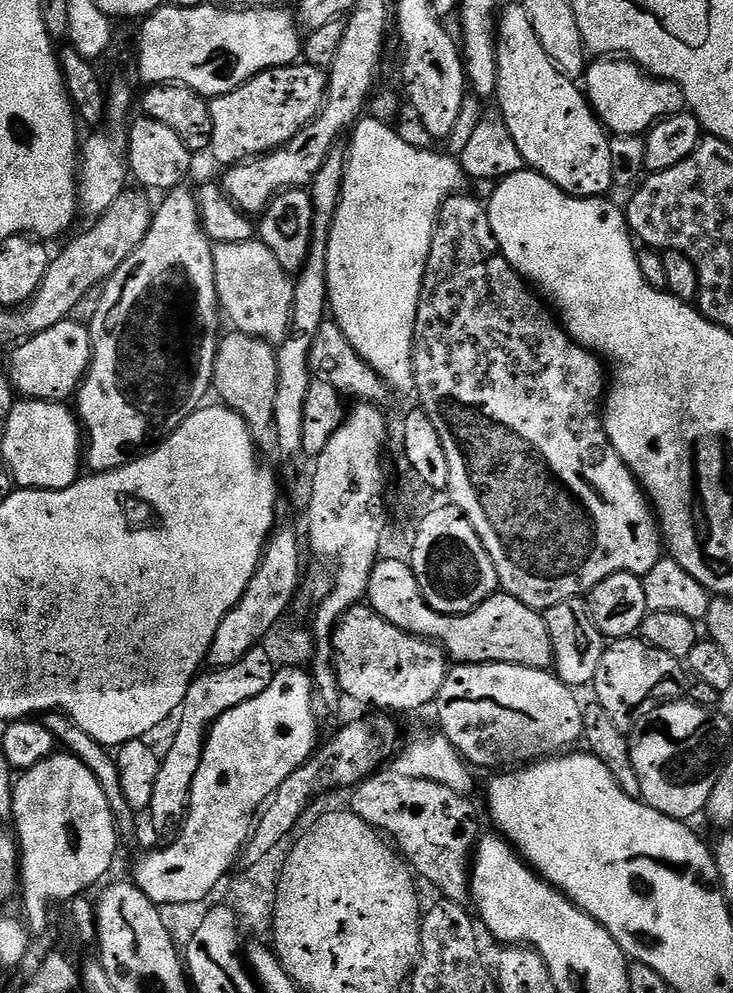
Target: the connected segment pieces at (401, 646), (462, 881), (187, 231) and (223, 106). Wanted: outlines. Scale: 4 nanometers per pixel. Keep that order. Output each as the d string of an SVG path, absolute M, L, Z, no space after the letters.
M367 606L350 609L340 620L330 643L341 693L345 697L349 696L350 699L357 700L360 704L369 704L372 710L379 710L384 714L416 712L427 704L429 707L442 690L442 682L450 667L449 657L440 645L398 630L398 626L386 622L386 618L382 618Z
M381 770L351 789L350 796L350 811L391 837L400 855L421 881L429 880L441 897L457 902L469 899L470 861L478 831L476 808L465 793L450 790L450 786L438 782L402 778L397 772Z
M188 186L173 188L163 197L161 204L155 205L152 213L152 225L142 238L142 246L118 266L118 270L103 285L101 305L98 306L98 314L90 325L92 333L92 365L88 367L88 375L80 386L80 391L74 397L74 408L78 413L78 419L82 425L83 435L86 437L86 464L93 473L113 472L118 470L129 460L135 460L145 450L151 449L160 443L171 432L178 430L190 414L194 414L205 403L204 400L213 391L212 375L214 374L214 362L216 361L216 347L220 345L222 329L222 313L220 310L220 299L216 293L216 279L214 278L214 258L212 257L213 243L204 233L204 227L200 224L200 205L195 191L192 192Z
M307 62L290 64L286 68L271 68L247 80L241 88L234 89L230 94L217 96L210 103L210 118L214 122L212 147L213 156L223 166L235 166L249 158L255 158L265 152L273 152L294 138L311 120L315 120L324 108L328 99L328 72L316 68Z

